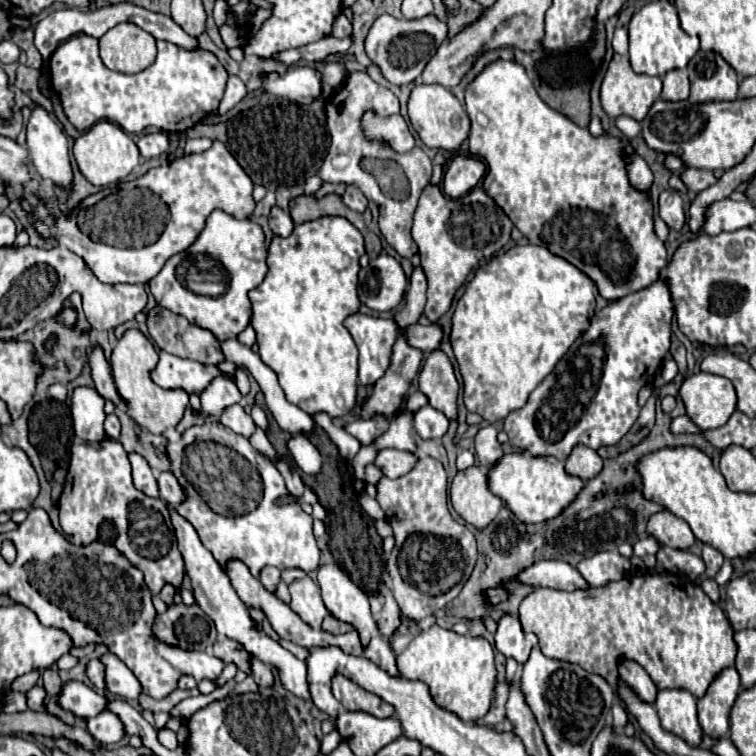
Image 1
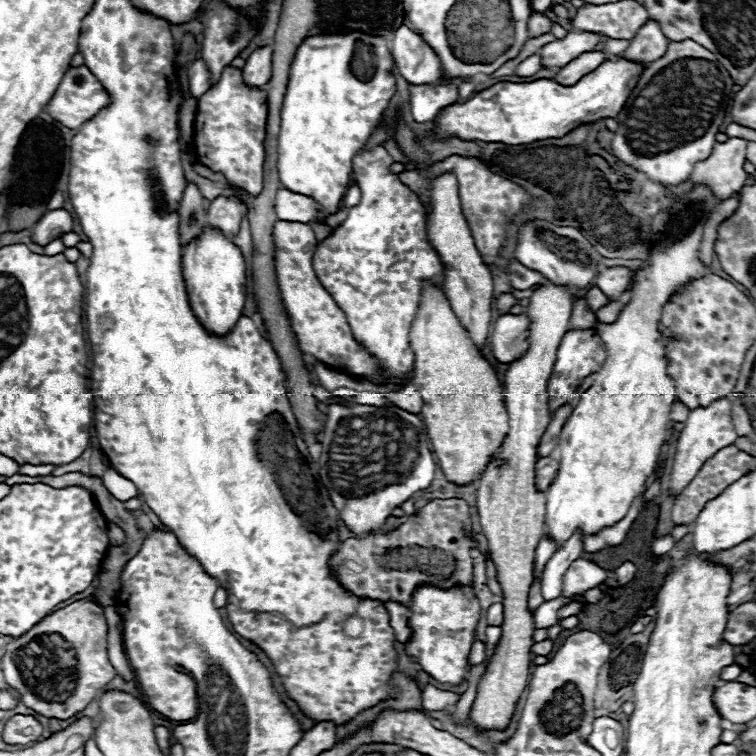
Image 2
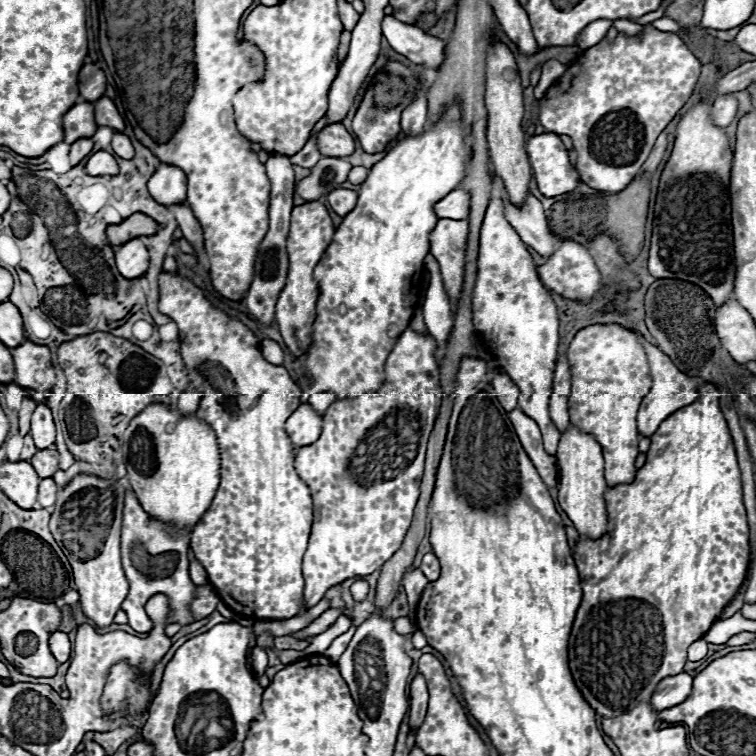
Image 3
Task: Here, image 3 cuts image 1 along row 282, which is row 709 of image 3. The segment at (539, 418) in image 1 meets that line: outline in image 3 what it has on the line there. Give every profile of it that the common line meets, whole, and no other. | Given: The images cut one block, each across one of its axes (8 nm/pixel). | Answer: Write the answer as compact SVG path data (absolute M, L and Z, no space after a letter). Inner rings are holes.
M680 672L676 676L666 676L664 680L660 680L660 684L656 684L656 692L652 694L650 706L656 712L668 710L680 702L684 702L688 698L692 690L692 676L686 672Z

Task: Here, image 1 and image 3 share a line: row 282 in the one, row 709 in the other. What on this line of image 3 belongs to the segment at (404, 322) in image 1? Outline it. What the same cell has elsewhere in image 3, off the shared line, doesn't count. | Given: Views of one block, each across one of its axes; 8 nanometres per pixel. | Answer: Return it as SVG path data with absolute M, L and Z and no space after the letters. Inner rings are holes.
M418 674L412 684L410 684L410 716L408 716L408 724L410 728L418 730L424 722L426 716L426 704L428 704L428 690L426 690L426 682L424 678Z

